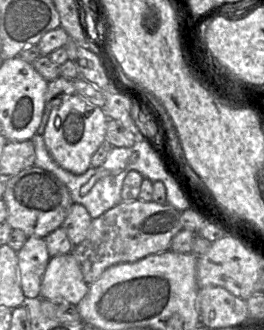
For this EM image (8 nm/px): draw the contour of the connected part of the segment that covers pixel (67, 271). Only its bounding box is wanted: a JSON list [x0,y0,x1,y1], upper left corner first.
[40,253,89,305]

